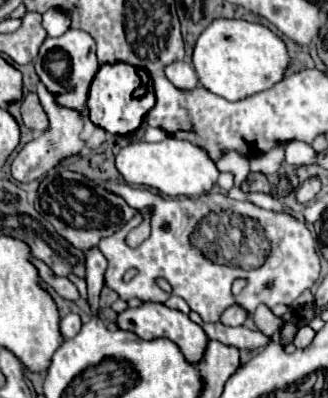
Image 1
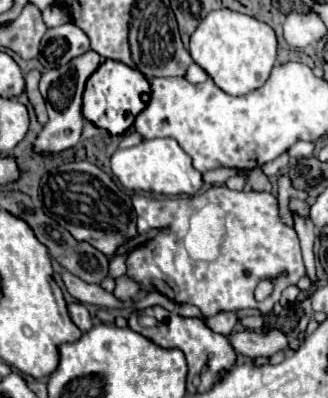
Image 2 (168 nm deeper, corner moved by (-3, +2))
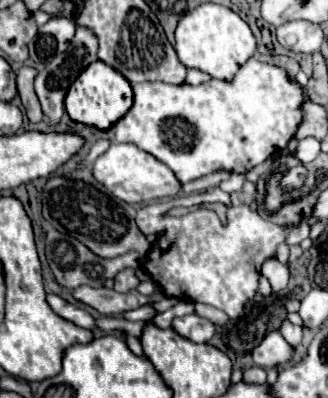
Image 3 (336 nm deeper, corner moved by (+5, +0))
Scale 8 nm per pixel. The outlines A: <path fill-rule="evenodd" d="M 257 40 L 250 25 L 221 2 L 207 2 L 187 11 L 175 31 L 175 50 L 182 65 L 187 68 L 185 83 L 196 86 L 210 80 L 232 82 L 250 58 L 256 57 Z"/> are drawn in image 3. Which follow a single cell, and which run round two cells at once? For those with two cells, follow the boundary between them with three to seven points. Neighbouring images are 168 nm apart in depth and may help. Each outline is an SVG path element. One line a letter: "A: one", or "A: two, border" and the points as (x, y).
A: two, border (187, 68), (198, 68), (211, 77)

